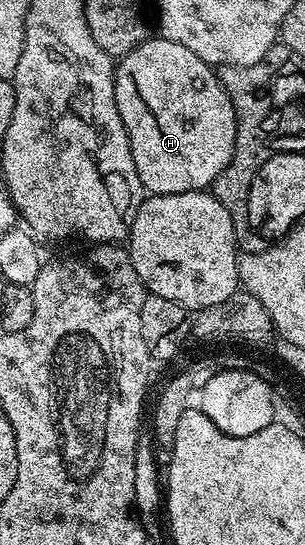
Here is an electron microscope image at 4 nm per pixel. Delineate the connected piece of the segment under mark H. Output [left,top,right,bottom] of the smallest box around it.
[115,35,235,194]

